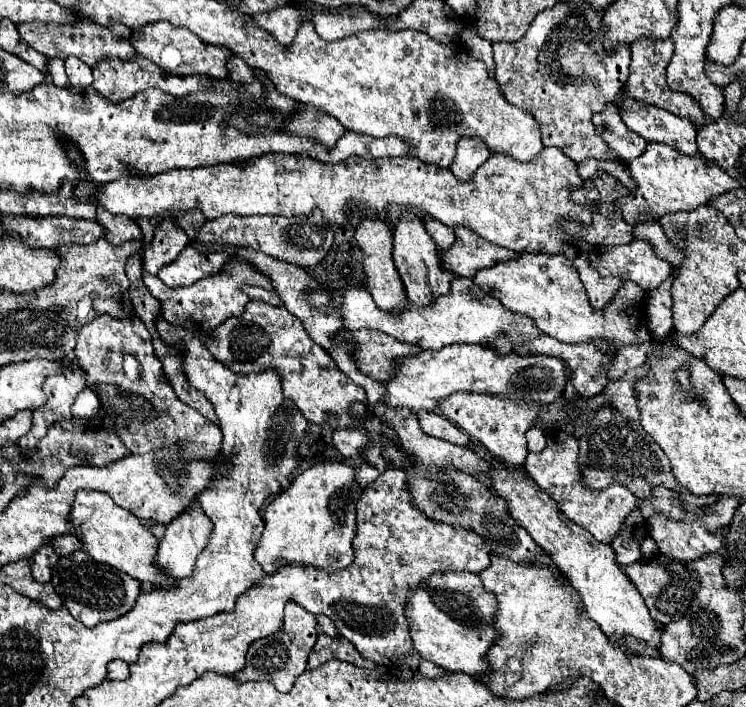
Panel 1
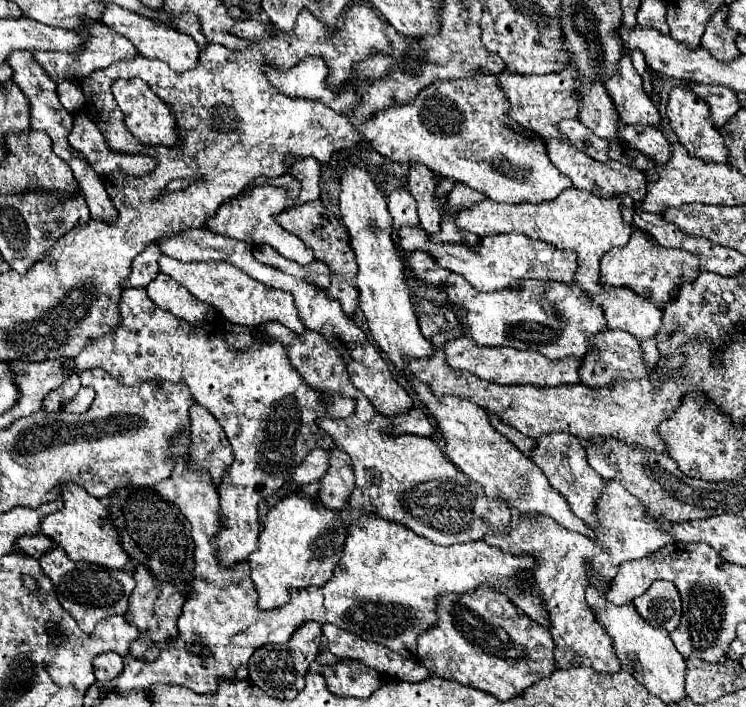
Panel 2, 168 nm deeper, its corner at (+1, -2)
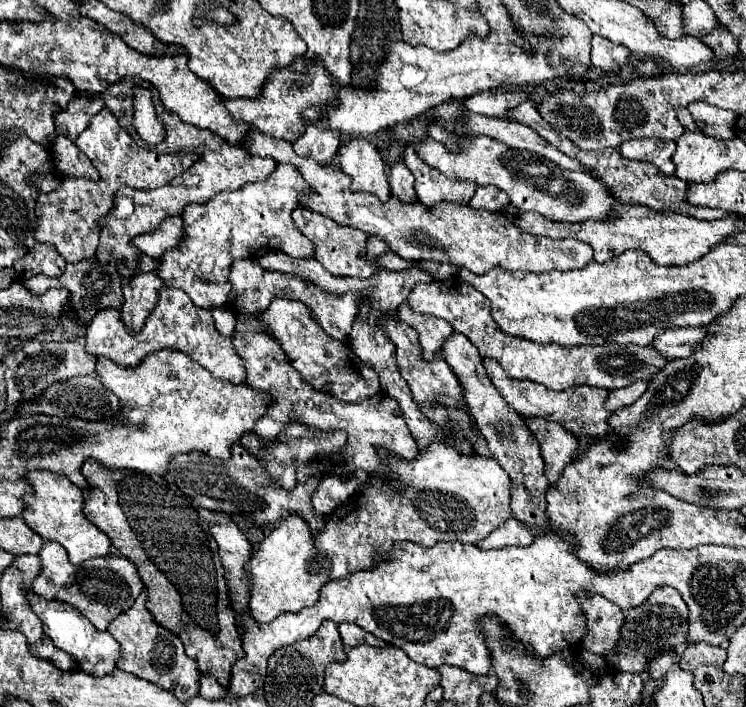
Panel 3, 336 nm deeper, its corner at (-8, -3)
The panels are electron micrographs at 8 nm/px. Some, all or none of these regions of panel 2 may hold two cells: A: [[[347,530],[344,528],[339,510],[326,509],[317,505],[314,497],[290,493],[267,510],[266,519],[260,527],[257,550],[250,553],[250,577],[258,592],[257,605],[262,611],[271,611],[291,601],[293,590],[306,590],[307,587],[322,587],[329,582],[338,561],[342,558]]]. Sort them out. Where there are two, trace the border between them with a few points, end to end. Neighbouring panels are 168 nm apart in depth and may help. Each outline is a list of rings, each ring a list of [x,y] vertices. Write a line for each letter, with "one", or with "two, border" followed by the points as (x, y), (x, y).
A: one

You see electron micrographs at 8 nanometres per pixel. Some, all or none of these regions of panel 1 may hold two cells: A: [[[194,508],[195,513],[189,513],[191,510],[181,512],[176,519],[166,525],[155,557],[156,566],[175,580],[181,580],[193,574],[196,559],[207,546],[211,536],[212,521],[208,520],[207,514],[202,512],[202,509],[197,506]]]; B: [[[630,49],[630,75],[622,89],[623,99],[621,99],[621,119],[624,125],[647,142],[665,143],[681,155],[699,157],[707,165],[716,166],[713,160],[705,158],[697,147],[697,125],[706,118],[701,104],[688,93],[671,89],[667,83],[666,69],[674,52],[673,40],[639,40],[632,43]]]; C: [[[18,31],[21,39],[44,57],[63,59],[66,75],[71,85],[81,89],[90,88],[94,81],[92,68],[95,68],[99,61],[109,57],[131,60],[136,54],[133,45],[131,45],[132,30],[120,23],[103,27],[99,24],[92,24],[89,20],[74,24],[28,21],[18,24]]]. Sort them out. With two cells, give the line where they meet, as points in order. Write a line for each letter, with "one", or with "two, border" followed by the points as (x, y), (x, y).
A: one
B: two, border (623, 98), (630, 97), (633, 100), (657, 106), (677, 116), (689, 118), (696, 125)
C: two, border (64, 60), (67, 56), (73, 55), (83, 60), (91, 68)

